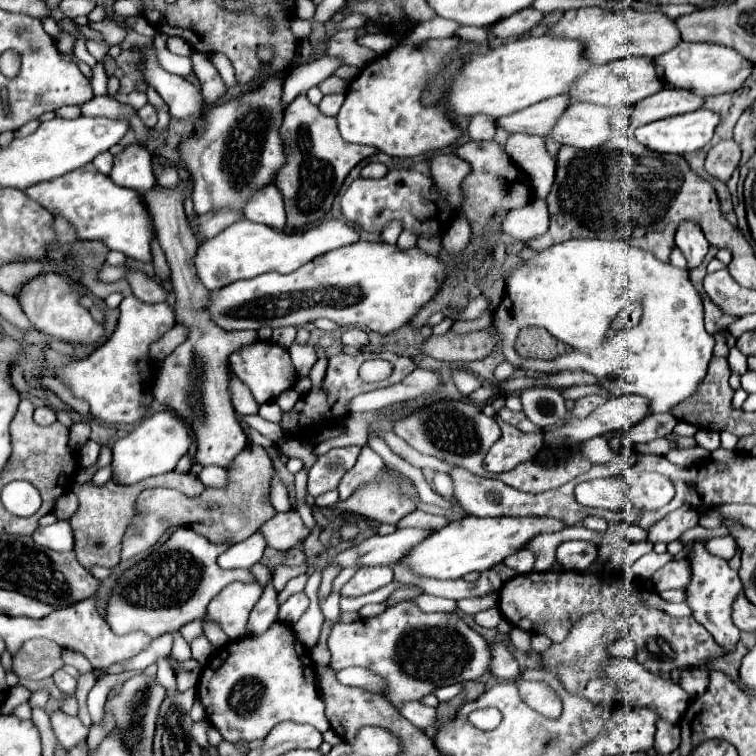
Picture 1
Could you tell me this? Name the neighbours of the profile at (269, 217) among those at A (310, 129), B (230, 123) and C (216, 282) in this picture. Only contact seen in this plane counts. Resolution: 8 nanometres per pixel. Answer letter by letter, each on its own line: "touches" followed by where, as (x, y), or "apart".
A: touches (283, 203)
B: touches (253, 192)
C: touches (264, 224)

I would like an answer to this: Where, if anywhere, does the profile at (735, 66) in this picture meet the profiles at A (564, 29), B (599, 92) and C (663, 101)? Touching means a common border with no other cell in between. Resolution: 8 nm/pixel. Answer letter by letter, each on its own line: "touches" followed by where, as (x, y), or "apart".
A: touches (669, 50)
B: touches (659, 73)
C: touches (688, 90)

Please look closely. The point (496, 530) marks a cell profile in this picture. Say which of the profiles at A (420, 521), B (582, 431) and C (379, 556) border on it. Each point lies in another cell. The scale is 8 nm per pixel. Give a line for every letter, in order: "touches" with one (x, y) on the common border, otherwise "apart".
A: touches (443, 526)
B: apart
C: touches (416, 546)

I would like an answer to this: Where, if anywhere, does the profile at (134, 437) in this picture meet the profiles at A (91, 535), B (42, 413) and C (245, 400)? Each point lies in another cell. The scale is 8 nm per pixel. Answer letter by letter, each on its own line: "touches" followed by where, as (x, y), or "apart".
A: touches (141, 480)
B: apart
C: apart

